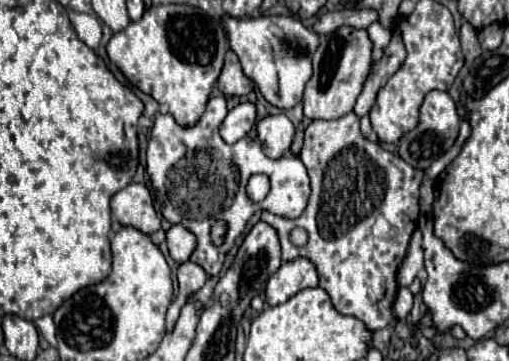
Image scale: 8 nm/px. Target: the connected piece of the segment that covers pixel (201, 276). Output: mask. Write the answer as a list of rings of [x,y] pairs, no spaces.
[[[185,261],[177,269],[177,281],[179,281],[179,297],[175,299],[175,303],[173,303],[171,311],[169,311],[169,321],[167,323],[171,323],[171,325],[167,325],[167,331],[173,329],[173,323],[175,323],[177,315],[179,315],[179,307],[185,303],[185,299],[189,295],[193,295],[195,291],[199,291],[203,287],[203,283],[207,281],[207,275],[199,265],[191,263],[191,261]]]

